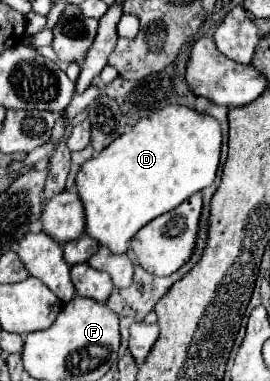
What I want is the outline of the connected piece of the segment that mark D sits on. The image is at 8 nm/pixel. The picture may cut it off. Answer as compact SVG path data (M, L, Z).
M168 105L140 119L98 157L88 159L76 177L86 209L86 233L112 253L126 253L128 241L138 229L212 185L220 161L220 141L218 121L190 107Z

